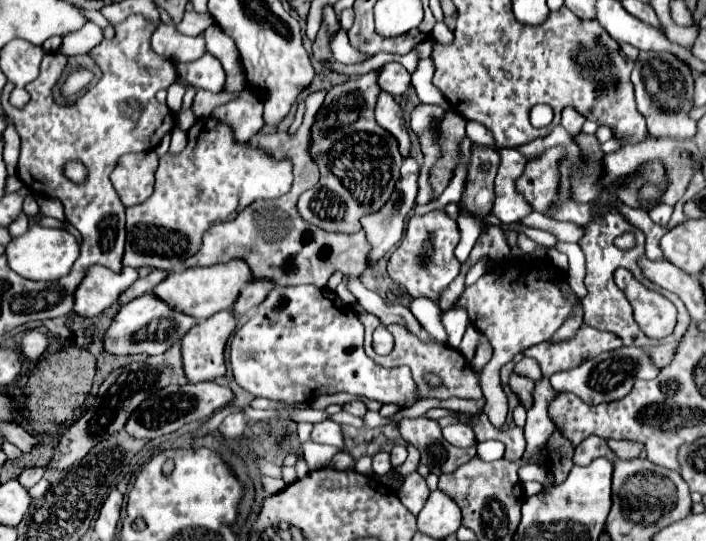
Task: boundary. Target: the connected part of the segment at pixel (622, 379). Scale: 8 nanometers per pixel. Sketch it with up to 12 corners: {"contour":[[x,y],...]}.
{"contour":[[641,347],[597,355],[549,381],[599,405],[659,369]]}

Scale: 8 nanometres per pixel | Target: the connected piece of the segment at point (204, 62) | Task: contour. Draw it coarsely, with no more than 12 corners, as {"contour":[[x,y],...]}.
{"contour":[[211,53],[177,63],[197,89],[221,93],[227,73]]}

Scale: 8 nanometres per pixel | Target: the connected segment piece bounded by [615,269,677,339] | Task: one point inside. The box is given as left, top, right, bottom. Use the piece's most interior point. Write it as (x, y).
(654, 314)

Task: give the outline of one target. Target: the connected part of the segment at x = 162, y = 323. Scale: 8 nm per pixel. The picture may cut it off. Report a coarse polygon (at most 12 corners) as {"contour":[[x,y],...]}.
{"contour":[[153,293],[105,333],[113,355],[161,355],[199,321]]}

